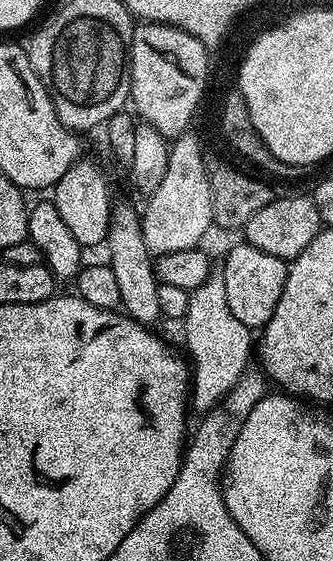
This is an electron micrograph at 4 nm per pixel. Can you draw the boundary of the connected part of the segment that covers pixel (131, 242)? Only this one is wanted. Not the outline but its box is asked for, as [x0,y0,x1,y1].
[105,203,161,326]

